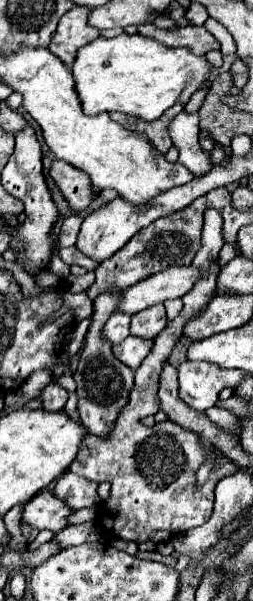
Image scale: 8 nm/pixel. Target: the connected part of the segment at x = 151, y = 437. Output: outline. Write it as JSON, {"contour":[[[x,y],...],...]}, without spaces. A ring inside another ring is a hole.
{"contour":[[[213,209],[205,211],[203,241],[193,261],[197,269],[203,269],[203,277],[183,297],[181,313],[155,337],[151,353],[147,355],[147,359],[143,359],[141,367],[135,371],[135,387],[131,391],[129,403],[119,413],[115,431],[109,435],[109,439],[99,439],[87,433],[79,449],[79,457],[69,467],[73,473],[87,477],[91,481],[111,483],[111,497],[99,505],[99,521],[109,533],[125,541],[161,543],[161,541],[169,541],[171,537],[187,529],[207,523],[213,511],[215,485],[223,477],[237,471],[231,459],[227,459],[221,453],[213,455],[211,447],[205,445],[197,433],[187,431],[173,421],[157,423],[155,427],[141,425],[143,417],[159,411],[159,405],[155,405],[155,381],[159,381],[159,369],[163,369],[175,343],[181,339],[183,325],[187,325],[187,321],[191,321],[195,313],[201,313],[207,307],[207,301],[215,291],[217,269],[211,269],[211,261],[219,257],[219,251],[223,247],[221,223],[223,219],[217,211]],[[211,455],[213,455],[211,477],[203,485],[195,485],[197,469]]]}

